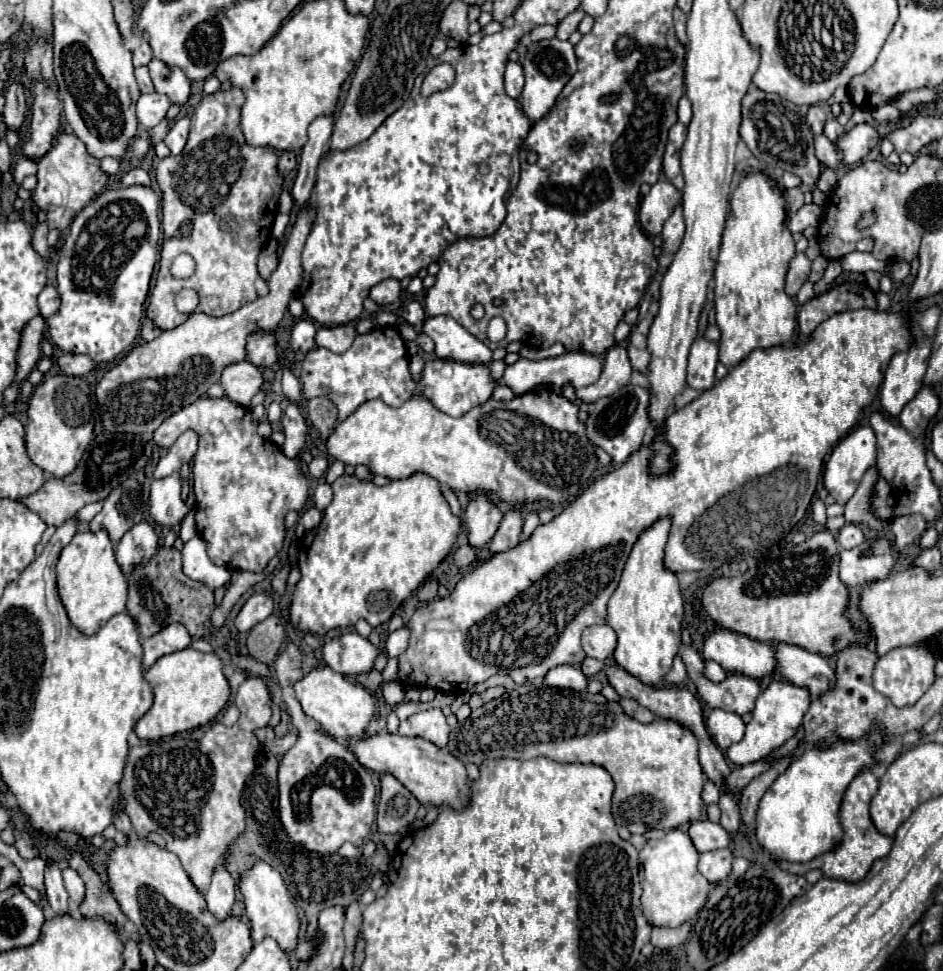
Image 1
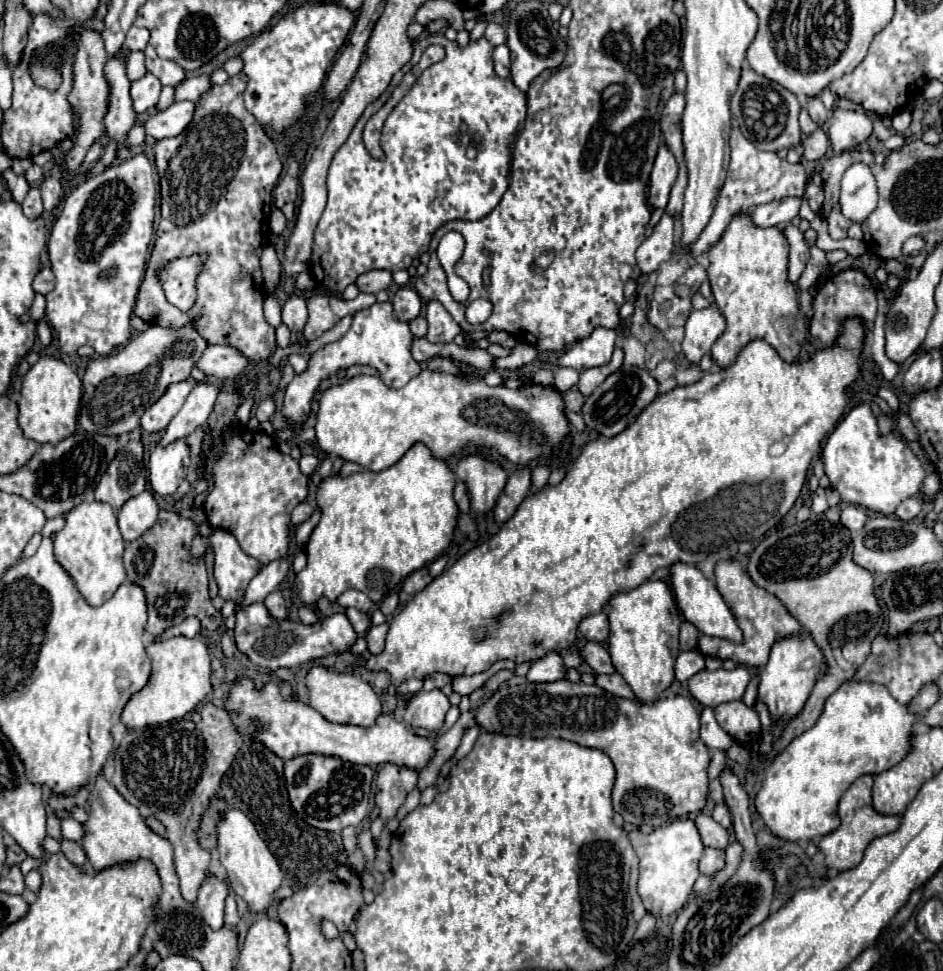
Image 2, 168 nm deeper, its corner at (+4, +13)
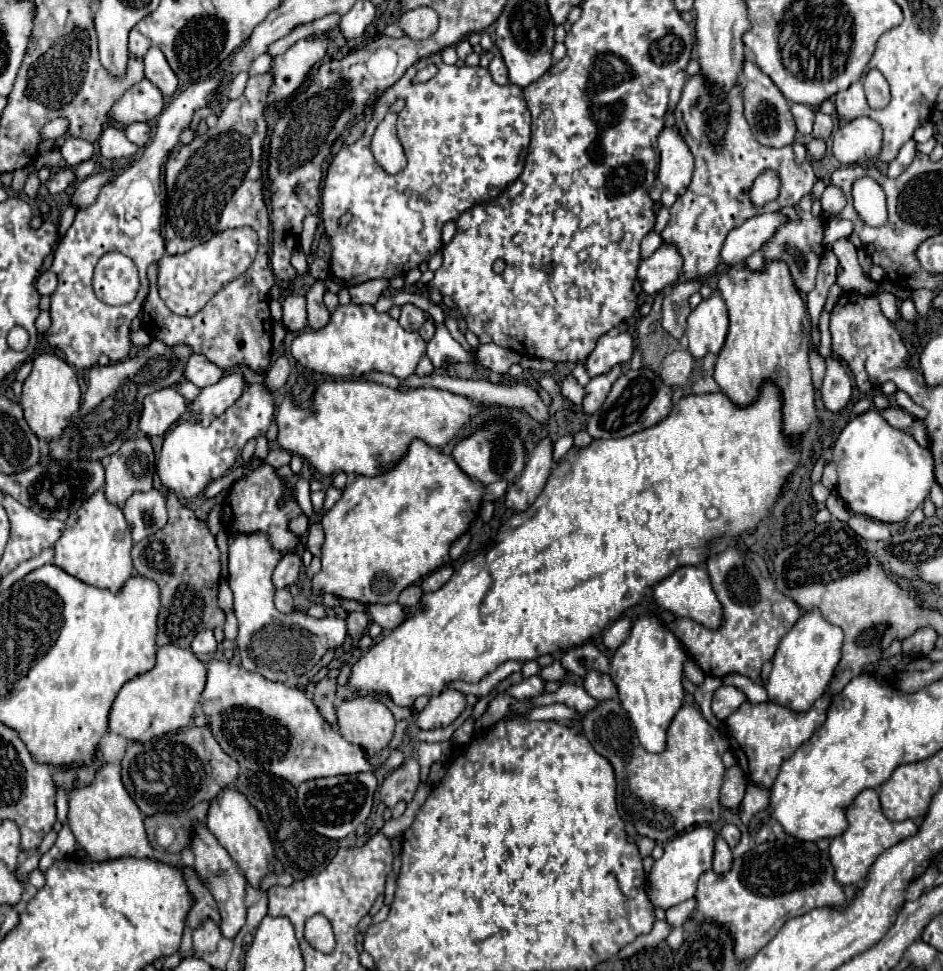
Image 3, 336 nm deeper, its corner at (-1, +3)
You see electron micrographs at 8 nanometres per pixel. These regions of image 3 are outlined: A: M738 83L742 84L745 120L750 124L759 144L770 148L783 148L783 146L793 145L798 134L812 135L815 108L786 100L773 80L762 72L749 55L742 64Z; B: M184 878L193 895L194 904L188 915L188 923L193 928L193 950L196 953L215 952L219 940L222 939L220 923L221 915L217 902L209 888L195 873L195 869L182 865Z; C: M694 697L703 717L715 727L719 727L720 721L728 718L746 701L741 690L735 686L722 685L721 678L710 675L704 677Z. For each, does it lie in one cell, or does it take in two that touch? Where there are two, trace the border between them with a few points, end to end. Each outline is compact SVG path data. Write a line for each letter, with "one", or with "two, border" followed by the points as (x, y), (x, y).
A: two, border (791, 103), (789, 110), (798, 133)
B: two, border (219, 925), (212, 919), (207, 919), (193, 930)
C: two, border (721, 684), (712, 694), (710, 704), (712, 714), (720, 720)

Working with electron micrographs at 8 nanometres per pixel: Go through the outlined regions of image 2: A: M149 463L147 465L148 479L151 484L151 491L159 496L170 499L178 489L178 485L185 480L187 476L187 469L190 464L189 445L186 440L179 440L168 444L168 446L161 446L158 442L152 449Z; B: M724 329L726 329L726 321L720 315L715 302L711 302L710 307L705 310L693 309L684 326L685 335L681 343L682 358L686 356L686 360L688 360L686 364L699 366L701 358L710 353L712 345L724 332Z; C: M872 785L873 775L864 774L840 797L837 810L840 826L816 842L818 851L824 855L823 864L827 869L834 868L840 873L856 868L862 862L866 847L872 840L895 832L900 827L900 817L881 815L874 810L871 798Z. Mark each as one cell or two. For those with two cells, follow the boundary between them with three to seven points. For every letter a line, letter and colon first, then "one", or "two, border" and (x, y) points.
A: one
B: one
C: one

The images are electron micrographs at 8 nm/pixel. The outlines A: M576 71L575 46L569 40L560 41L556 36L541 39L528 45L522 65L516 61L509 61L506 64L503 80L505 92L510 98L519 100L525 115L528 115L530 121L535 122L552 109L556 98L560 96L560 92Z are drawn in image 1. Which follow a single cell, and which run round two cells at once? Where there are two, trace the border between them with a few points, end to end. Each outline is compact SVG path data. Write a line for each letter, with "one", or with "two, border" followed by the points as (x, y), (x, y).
A: two, border (522, 65), (524, 81), (519, 100)

